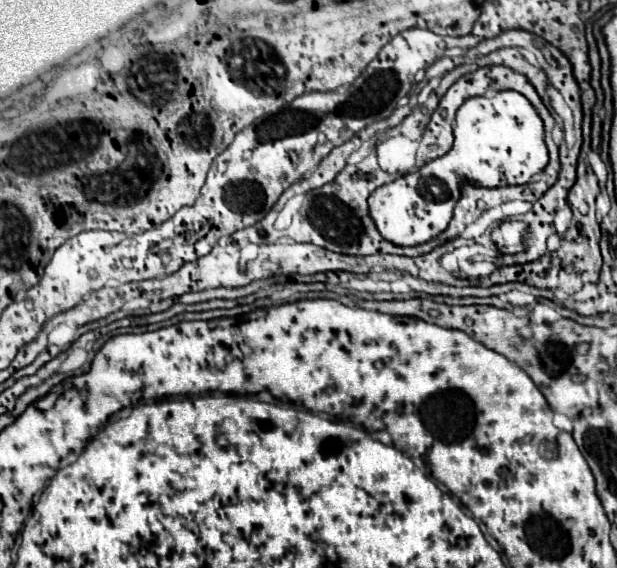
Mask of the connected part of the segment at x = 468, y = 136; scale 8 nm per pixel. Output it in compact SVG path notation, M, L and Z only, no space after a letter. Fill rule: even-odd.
M498 91L492 97L472 97L456 111L452 149L418 171L378 187L368 197L370 217L380 235L390 243L400 247L420 245L448 227L452 209L460 199L462 183L488 189L524 185L546 165L548 149L544 143L544 123L524 95L518 91Z

